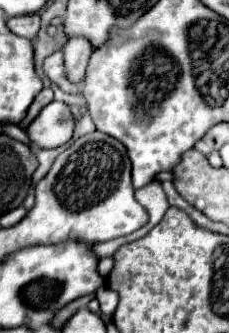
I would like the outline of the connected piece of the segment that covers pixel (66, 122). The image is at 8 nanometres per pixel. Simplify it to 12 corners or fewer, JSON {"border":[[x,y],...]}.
{"border":[[53,101],[25,131],[31,147],[55,149],[71,139],[75,117]]}

